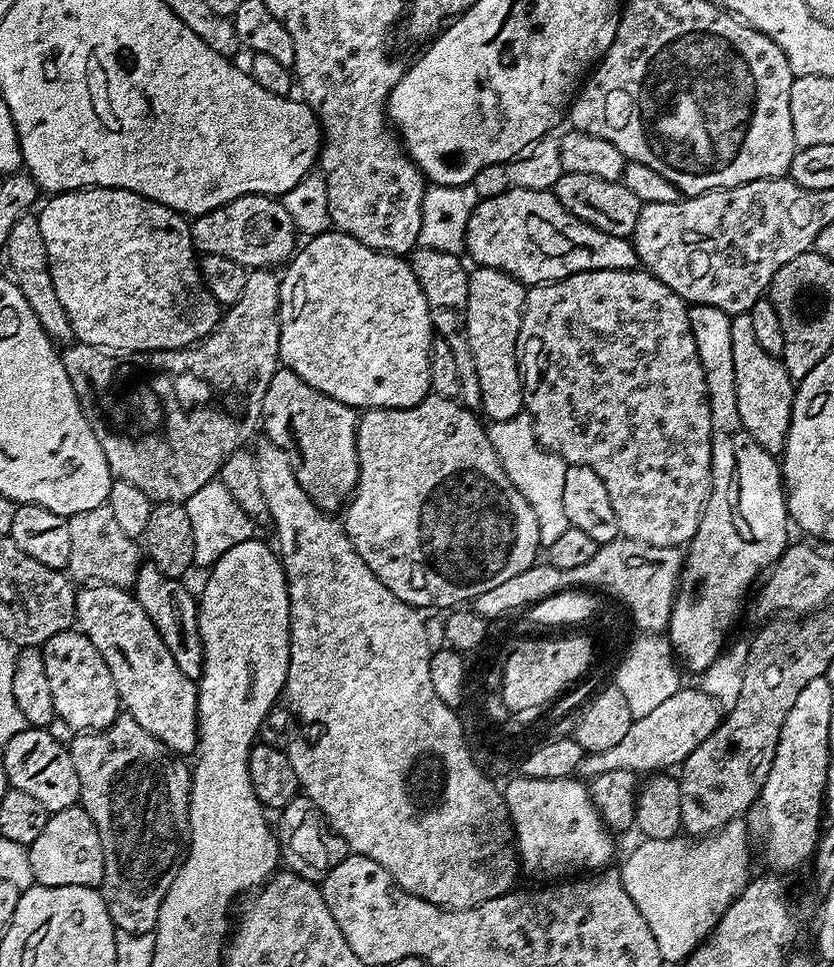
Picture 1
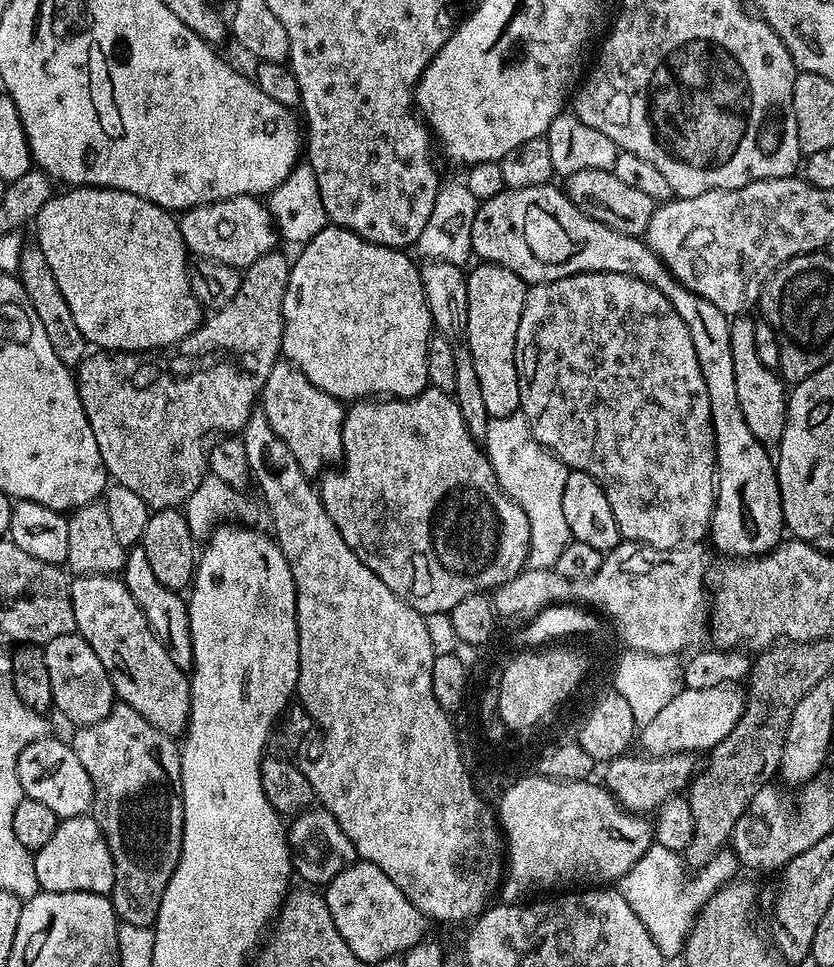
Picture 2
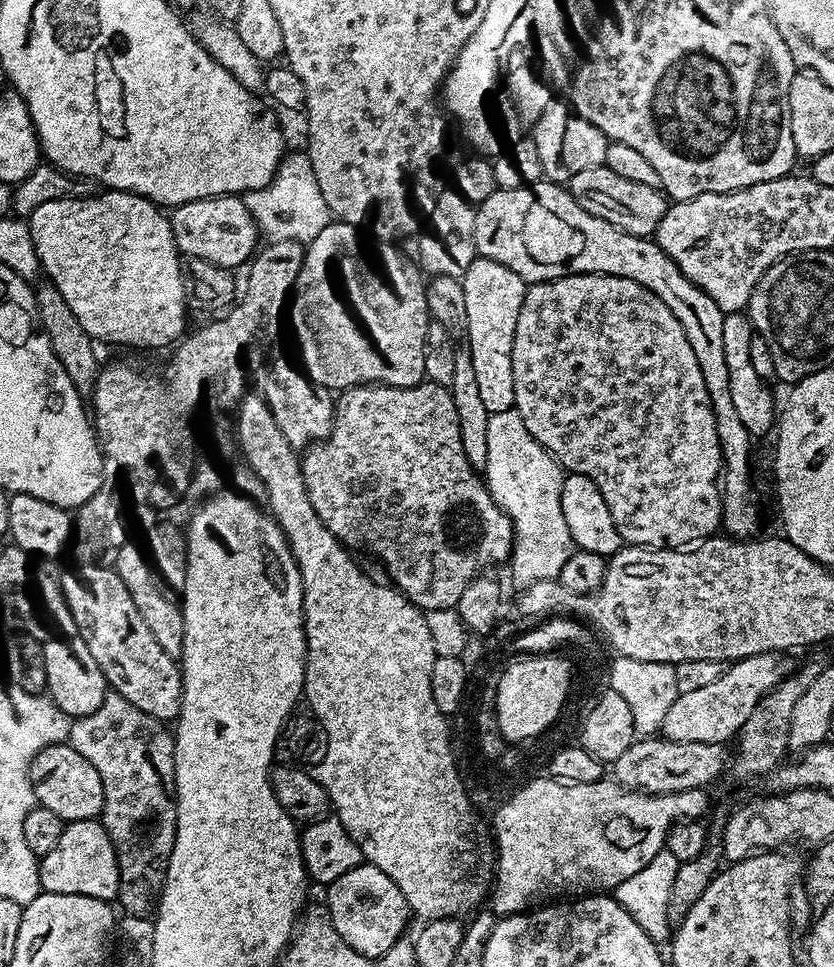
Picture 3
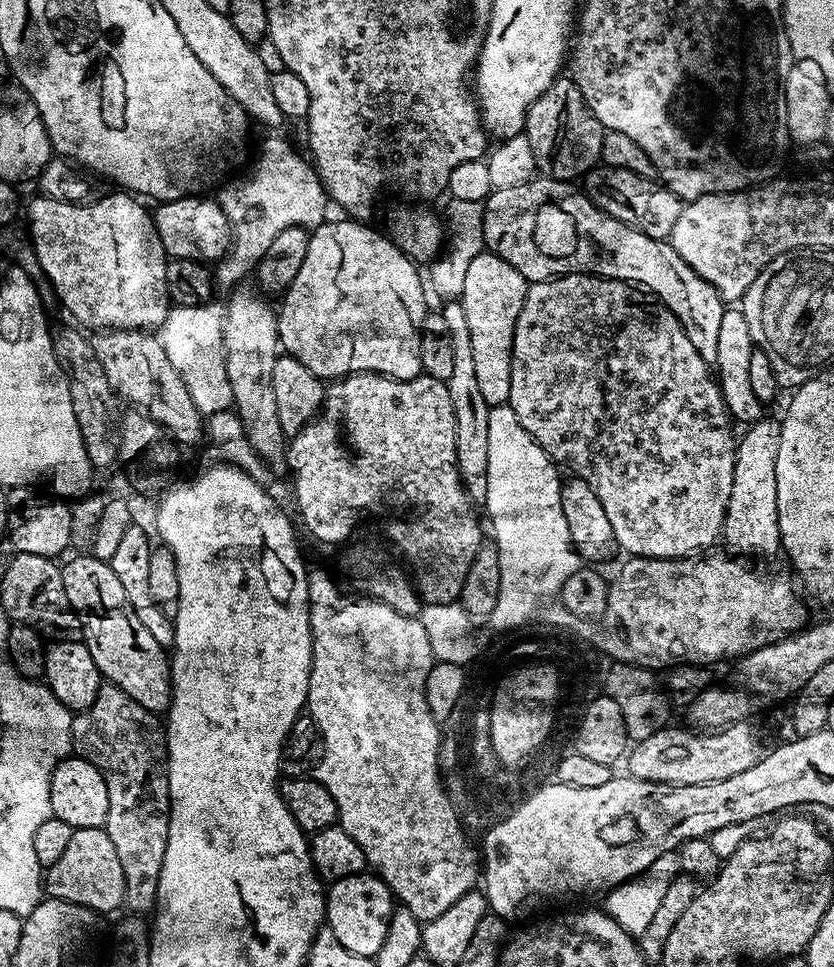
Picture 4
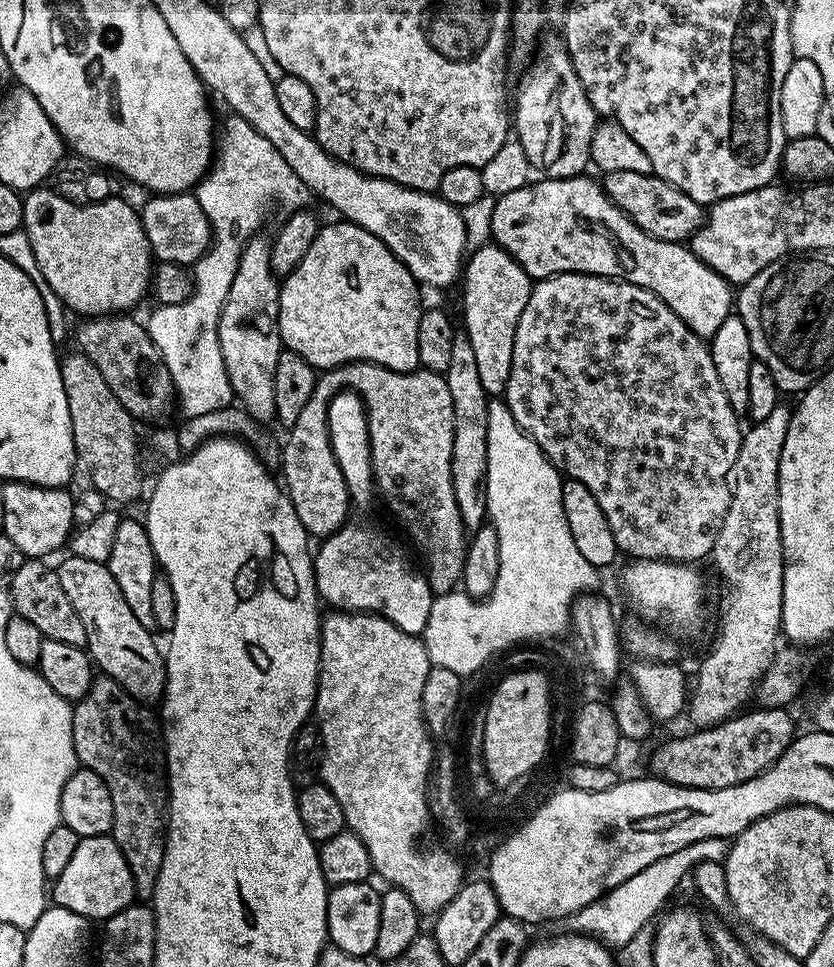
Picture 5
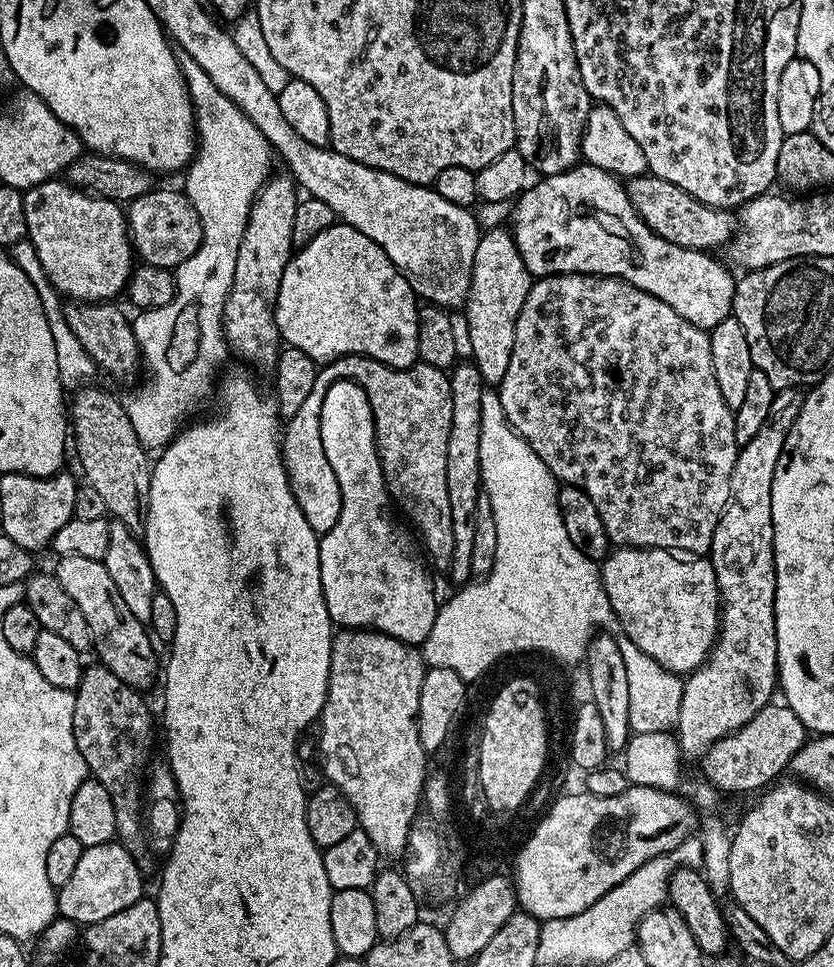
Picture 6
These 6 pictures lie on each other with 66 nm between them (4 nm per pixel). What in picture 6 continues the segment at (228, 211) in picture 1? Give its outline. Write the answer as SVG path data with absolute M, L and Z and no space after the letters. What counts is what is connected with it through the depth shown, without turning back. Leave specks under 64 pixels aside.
M153 187L151 192L142 194L142 198L127 205L126 215L135 255L143 263L174 270L179 264L186 262L186 258L190 258L194 250L198 250L202 240L202 224L198 212L183 191Z

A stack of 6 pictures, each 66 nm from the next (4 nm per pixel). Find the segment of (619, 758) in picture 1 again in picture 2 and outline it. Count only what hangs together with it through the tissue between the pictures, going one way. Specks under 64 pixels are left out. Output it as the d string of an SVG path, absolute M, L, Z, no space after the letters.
M731 684L709 688L681 687L680 693L670 698L670 703L658 713L654 722L639 729L638 744L649 756L669 756L679 752L707 754L738 724L744 709L744 697L745 693Z

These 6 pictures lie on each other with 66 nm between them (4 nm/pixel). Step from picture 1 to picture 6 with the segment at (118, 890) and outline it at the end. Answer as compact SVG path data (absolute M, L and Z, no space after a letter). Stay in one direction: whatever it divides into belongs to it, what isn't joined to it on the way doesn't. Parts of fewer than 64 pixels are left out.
M103 666L95 667L85 667L84 676L74 693L74 742L86 762L91 779L106 786L110 793L119 843L128 849L140 871L148 874L151 873L153 853L142 835L141 817L139 820L136 815L142 812L142 777L149 763L148 751L152 748L152 712L140 697L143 695L122 682L118 674Z

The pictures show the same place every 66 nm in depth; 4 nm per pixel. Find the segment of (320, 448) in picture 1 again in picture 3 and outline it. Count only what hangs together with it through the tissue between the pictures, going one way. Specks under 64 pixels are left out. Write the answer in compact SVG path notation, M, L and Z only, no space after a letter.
M276 360L268 368L268 377L264 380L262 395L274 414L274 422L278 422L278 430L297 450L328 439L332 432L332 419L336 413L336 400L333 393L321 384L316 384L295 363L288 360Z

